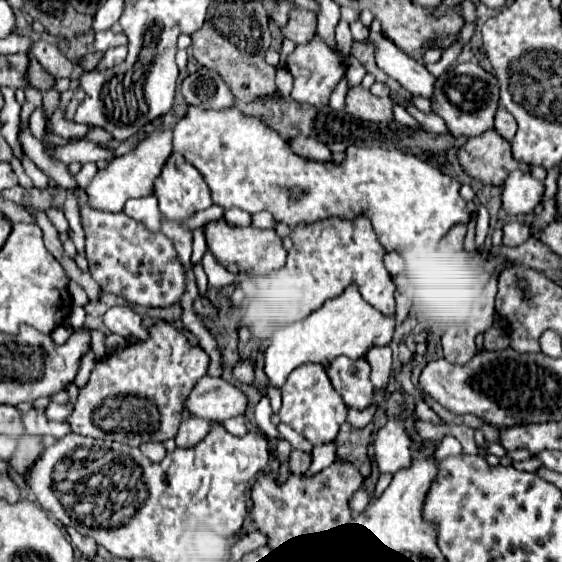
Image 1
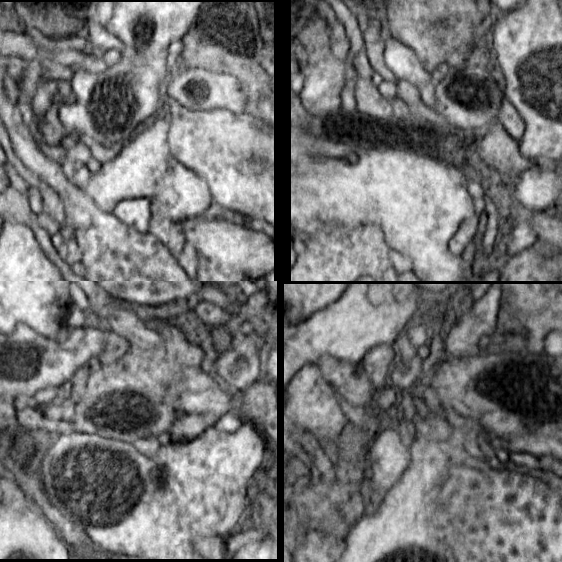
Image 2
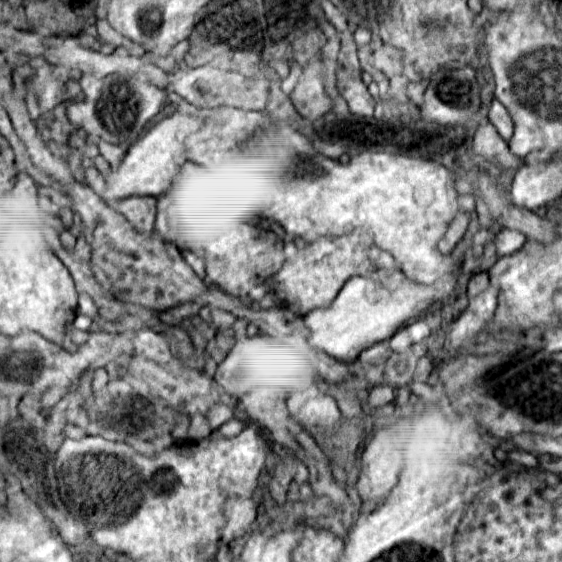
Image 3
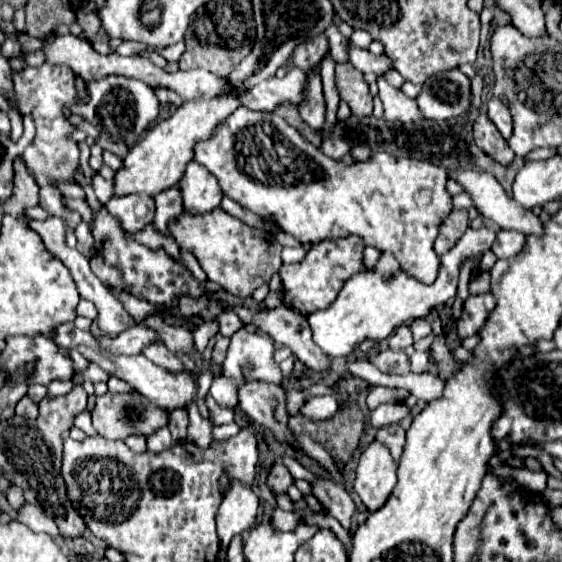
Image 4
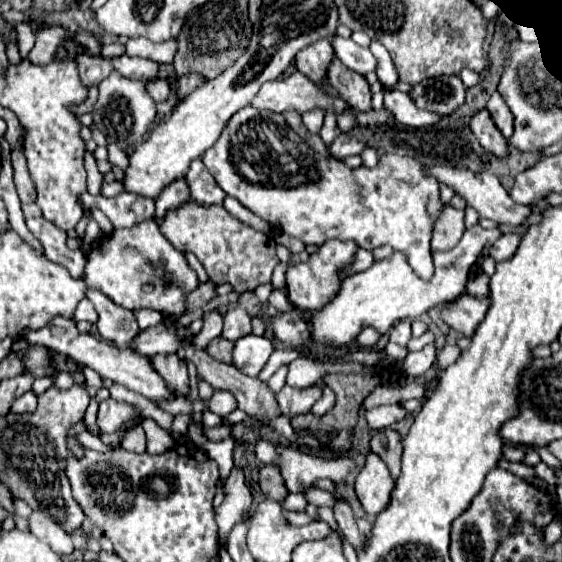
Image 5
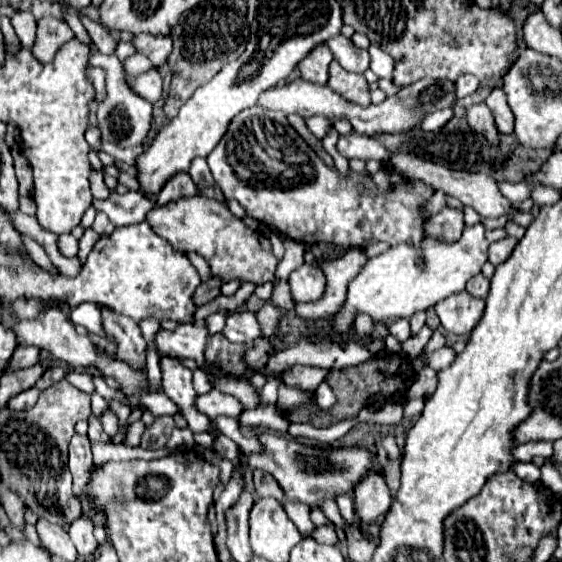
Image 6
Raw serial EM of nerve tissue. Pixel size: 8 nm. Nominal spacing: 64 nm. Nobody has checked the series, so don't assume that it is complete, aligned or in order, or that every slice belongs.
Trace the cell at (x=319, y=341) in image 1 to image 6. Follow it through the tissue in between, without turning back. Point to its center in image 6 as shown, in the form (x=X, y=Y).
(x=391, y=287)

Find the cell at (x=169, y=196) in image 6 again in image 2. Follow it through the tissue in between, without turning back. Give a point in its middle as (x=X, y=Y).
(x=170, y=233)

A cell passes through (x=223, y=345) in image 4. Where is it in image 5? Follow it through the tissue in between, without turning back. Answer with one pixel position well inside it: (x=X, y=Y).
(x=221, y=349)

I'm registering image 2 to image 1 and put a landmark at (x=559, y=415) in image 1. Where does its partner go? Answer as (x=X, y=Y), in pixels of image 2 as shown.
(x=561, y=417)

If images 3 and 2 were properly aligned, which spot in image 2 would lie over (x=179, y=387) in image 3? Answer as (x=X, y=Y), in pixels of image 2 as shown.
(x=174, y=384)

